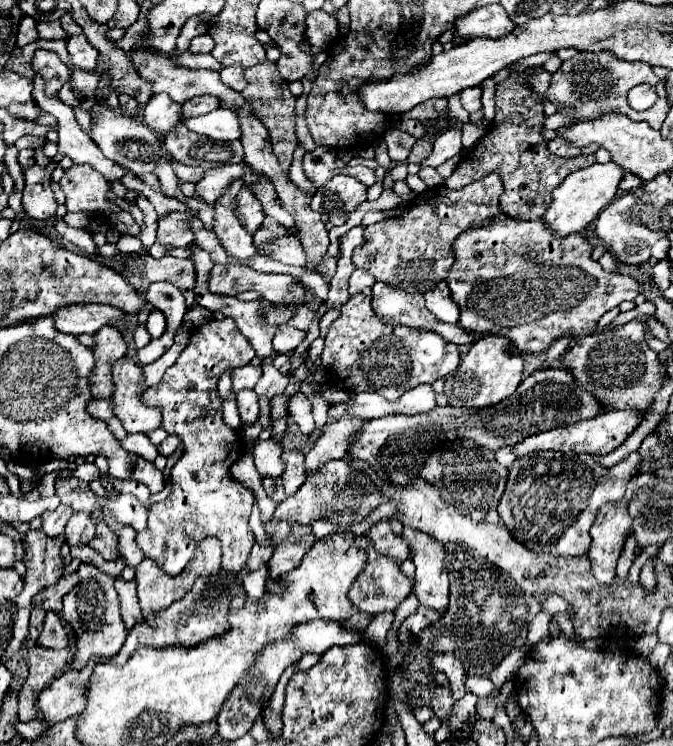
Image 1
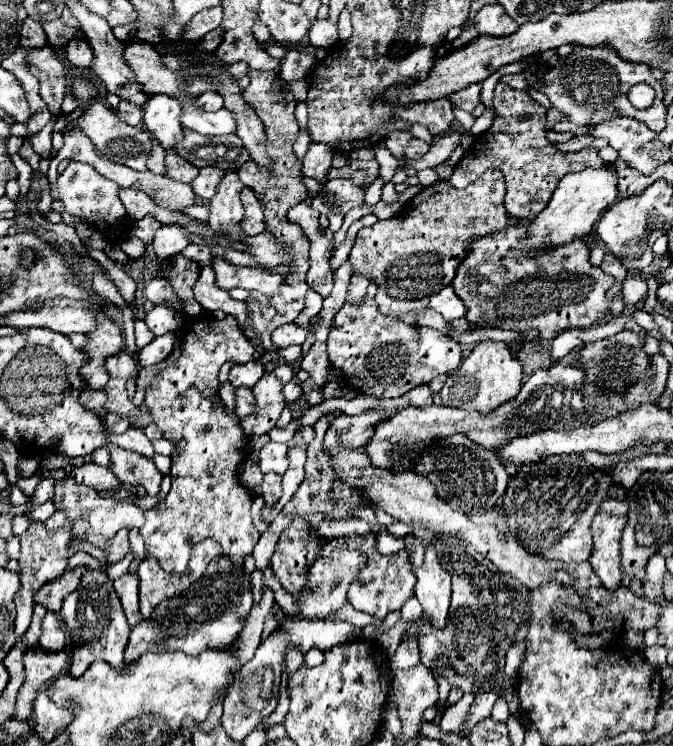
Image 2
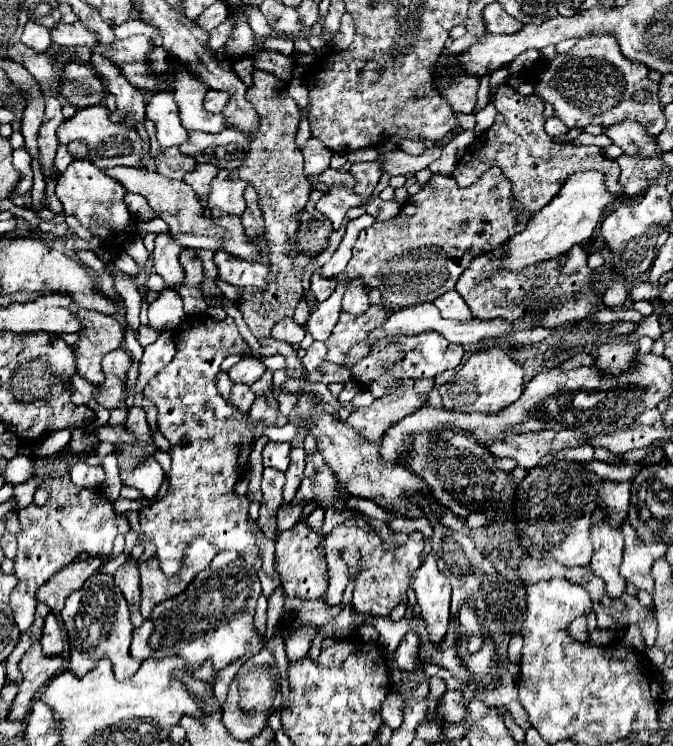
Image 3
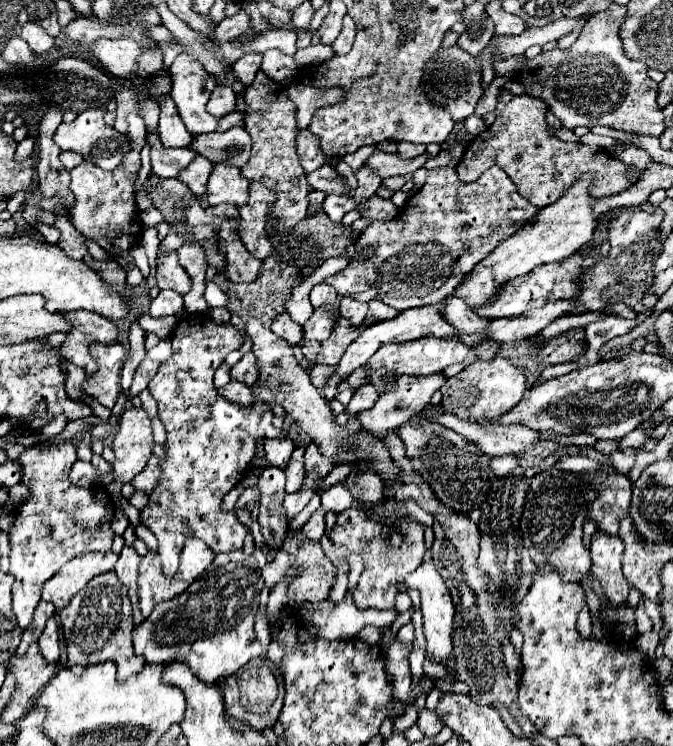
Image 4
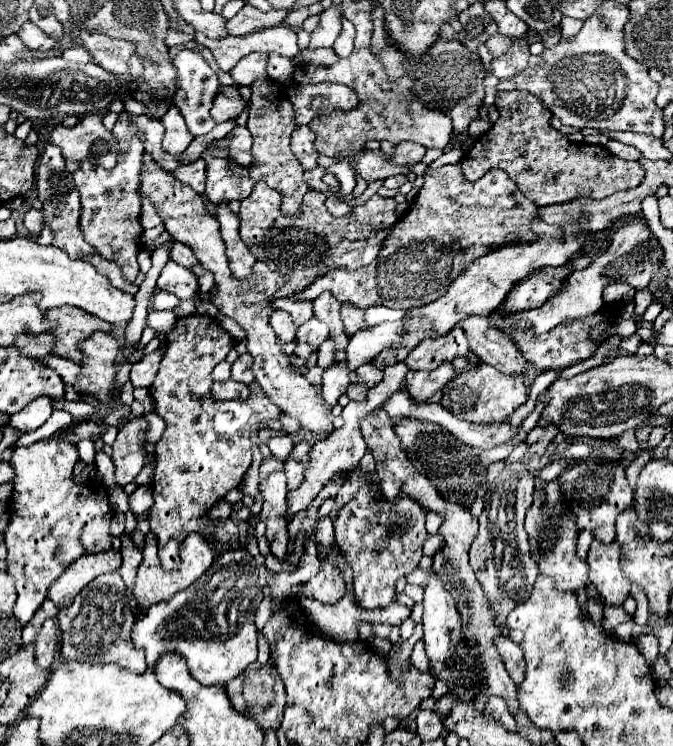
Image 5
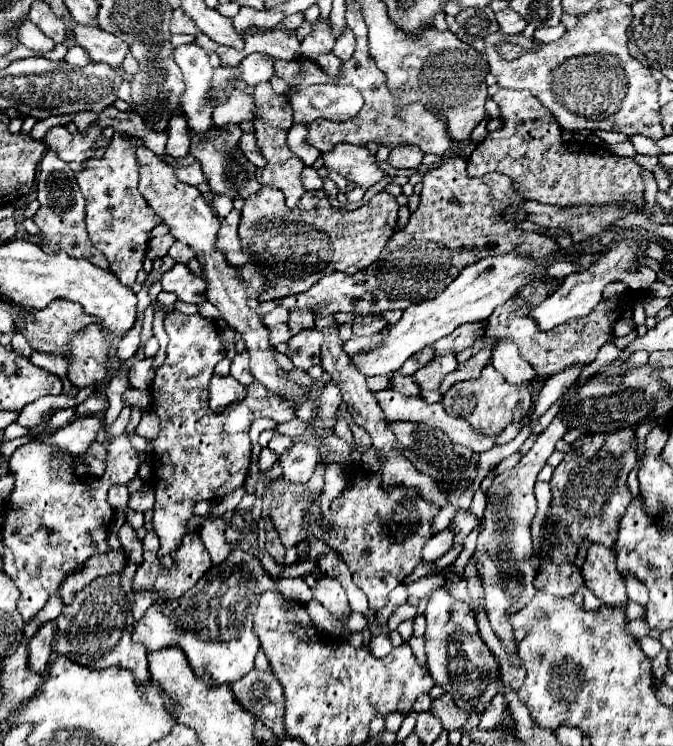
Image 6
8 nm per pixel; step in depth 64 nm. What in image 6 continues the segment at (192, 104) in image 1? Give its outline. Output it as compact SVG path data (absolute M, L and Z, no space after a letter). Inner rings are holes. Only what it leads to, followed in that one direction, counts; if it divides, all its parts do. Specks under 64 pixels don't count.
M232 90L228 100L220 106L214 108L214 124L224 126L224 124L240 124L242 120L252 120L254 112L254 100L252 96L244 94L242 90Z

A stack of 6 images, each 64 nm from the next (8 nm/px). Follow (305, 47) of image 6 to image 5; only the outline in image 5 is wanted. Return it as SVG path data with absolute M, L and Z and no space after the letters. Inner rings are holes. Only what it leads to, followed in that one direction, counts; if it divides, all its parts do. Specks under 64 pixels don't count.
M330 6L320 14L320 26L310 34L310 46L308 48L320 48L320 46L332 46L342 30L342 8Z

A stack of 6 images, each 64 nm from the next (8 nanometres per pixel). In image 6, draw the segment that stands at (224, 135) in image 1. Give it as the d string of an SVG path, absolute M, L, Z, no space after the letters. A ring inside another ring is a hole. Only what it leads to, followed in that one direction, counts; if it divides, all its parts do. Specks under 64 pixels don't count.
M192 44L178 46L174 50L174 60L184 74L186 90L180 96L182 114L188 120L188 126L196 134L206 134L212 122L212 106L210 106L210 90L212 86L212 66L208 62L208 54L204 48Z

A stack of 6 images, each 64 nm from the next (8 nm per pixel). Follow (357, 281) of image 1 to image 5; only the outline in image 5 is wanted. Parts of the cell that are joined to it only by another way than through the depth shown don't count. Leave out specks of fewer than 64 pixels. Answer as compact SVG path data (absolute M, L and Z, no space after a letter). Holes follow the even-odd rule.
M344 302L342 304L342 322L344 322L344 330L350 336L356 334L362 328L362 322L364 322L364 310L350 304L350 302Z

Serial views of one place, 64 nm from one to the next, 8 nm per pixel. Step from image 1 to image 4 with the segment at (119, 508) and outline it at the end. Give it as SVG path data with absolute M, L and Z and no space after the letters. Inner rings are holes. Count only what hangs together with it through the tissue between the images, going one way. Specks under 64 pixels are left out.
M24 476L24 484L30 486L30 498L16 512L14 528L10 530L12 554L10 554L10 574L16 578L12 588L12 610L20 628L28 628L34 618L34 608L40 600L40 588L48 578L52 578L68 560L88 554L88 552L110 552L114 530L112 530L112 514L114 506L104 488L82 488L68 484L68 476Z

